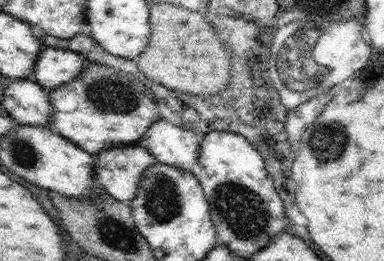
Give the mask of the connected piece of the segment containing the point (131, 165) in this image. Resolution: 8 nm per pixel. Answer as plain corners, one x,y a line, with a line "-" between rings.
144,144
104,149
96,156
96,178
117,201
131,202
137,195
140,177
155,162

